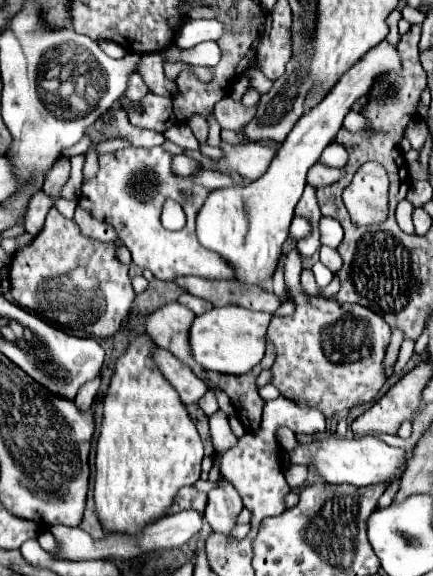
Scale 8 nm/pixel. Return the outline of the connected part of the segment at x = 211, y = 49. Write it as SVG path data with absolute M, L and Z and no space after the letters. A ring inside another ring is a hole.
M215 41L199 43L193 49L179 49L177 45L173 45L171 49L163 51L161 57L163 57L163 61L183 61L183 63L191 63L191 65L213 67L221 59L221 49Z

